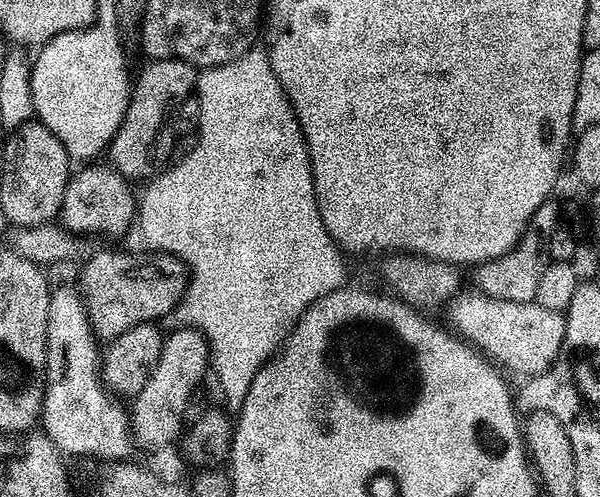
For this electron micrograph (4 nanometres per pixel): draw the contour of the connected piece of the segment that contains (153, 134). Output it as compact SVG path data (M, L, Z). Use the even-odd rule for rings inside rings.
M174 59L154 60L145 65L140 77L136 76L131 85L124 120L106 149L106 156L112 159L109 160L111 167L129 182L151 181L169 167L173 159L172 136L176 110L186 97L196 91L198 69L195 64Z

